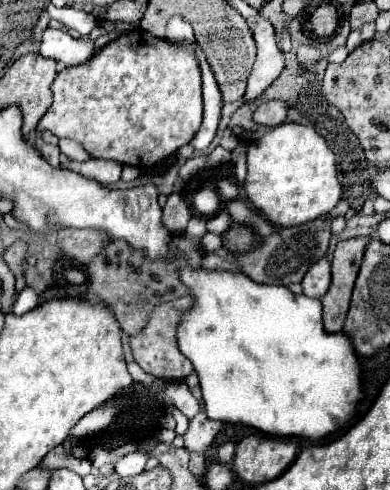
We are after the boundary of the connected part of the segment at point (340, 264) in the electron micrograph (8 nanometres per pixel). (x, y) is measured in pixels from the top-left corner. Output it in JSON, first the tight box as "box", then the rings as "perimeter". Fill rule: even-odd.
{"box":[320,236,368,334],"perimeter":[[[360,236],[360,238],[338,242],[334,250],[332,284],[328,292],[320,298],[324,306],[324,330],[328,334],[342,332],[366,242],[368,242],[368,236]]]}

